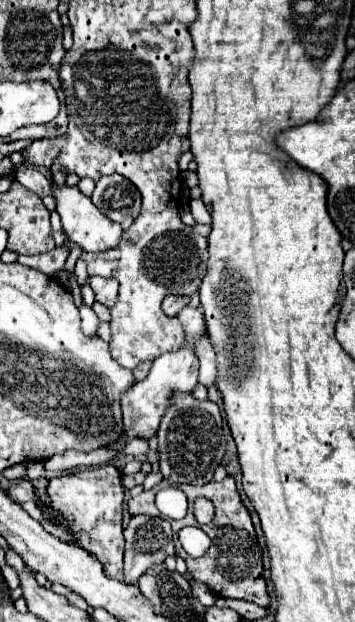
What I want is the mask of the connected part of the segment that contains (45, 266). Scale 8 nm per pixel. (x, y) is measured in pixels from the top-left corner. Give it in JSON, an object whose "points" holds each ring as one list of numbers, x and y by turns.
{"points":[[68,245,56,247,50,253,40,253,40,255,32,255,32,257,18,257,18,263,30,269,36,269,48,277,54,277,58,271,64,269,66,265,66,257,68,257]]}

